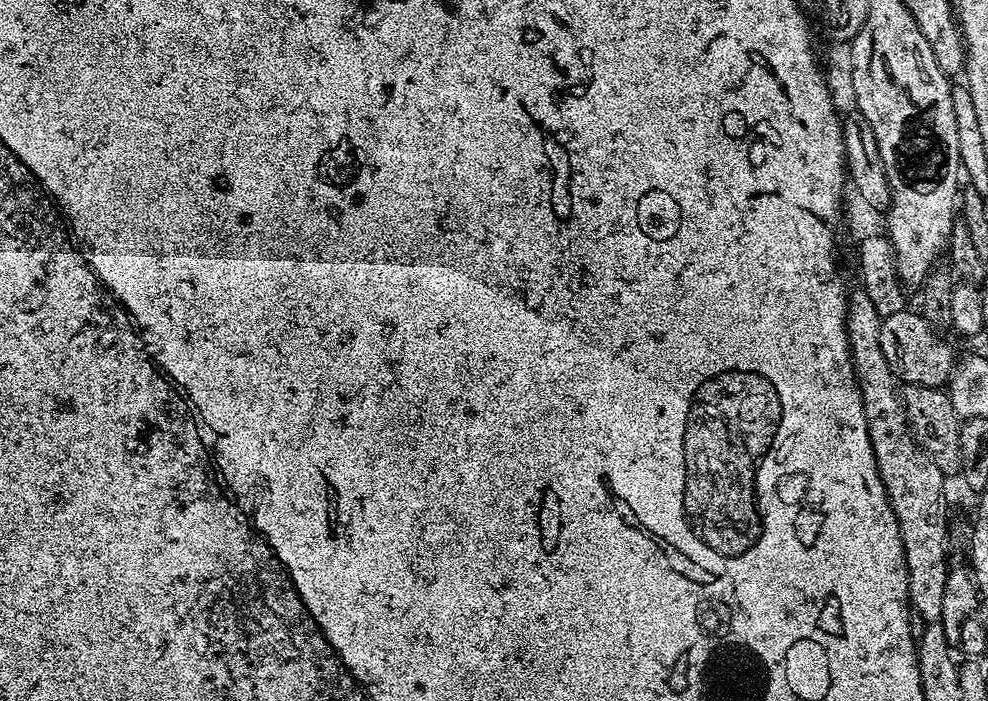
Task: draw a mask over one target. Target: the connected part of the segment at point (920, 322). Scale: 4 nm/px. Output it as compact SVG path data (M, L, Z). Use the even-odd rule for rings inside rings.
M905 310L883 317L880 322L882 354L890 362L890 370L901 385L934 387L943 389L952 379L952 369L956 367L958 352L944 341L941 333L931 328L919 311Z

